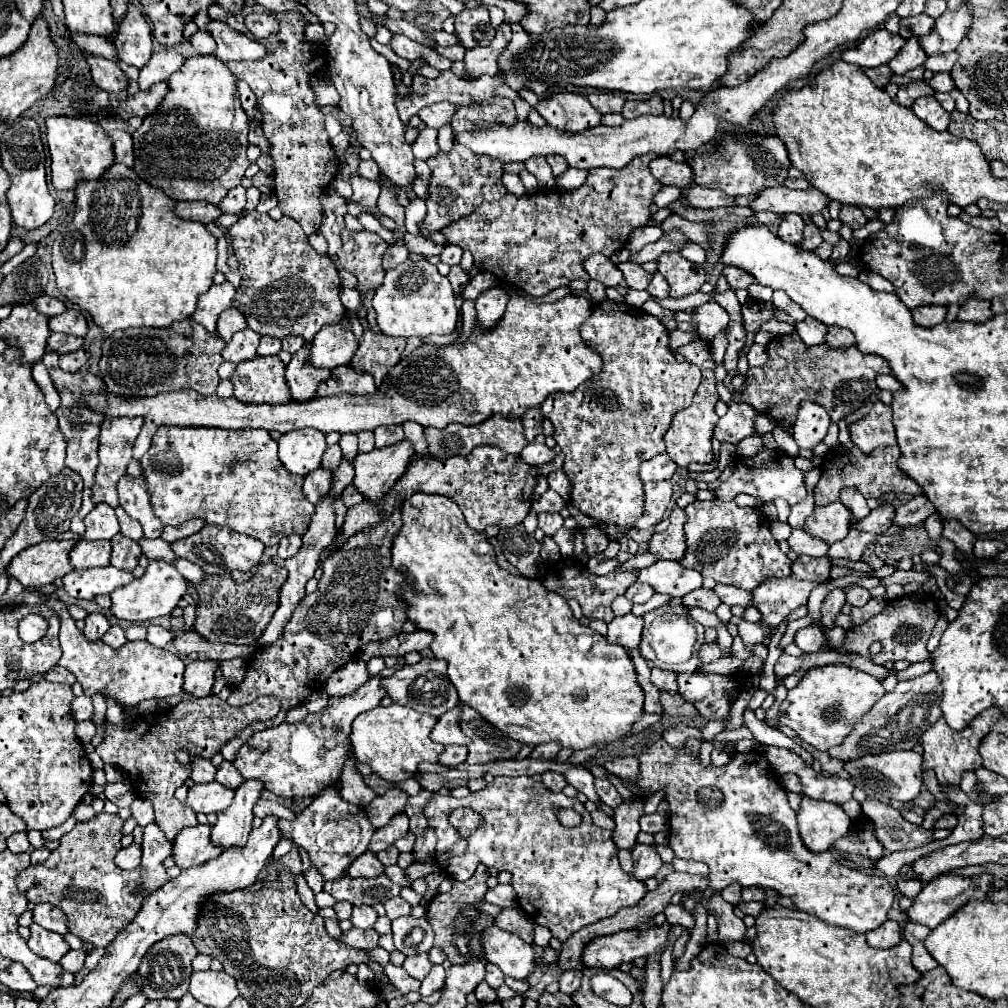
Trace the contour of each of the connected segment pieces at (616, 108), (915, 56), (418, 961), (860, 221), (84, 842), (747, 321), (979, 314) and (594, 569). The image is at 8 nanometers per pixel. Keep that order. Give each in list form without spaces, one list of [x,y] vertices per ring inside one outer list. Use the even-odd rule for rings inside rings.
[[[592,93],[588,95],[588,101],[604,115],[604,113],[620,113],[624,99],[616,93]]]
[[[910,37],[910,41],[898,51],[898,55],[888,63],[888,67],[896,75],[904,75],[904,73],[912,71],[914,67],[922,65],[924,61],[926,61],[926,53],[920,49],[918,37]]]
[[[422,953],[422,955],[412,955],[412,957],[406,957],[406,961],[404,961],[404,965],[402,965],[414,979],[424,979],[426,975],[428,975],[428,971],[430,971],[430,967],[432,967],[432,963],[430,963],[430,959],[428,959],[428,955],[426,953]]]
[[[842,205],[842,209],[840,209],[840,221],[844,225],[848,225],[850,229],[854,229],[854,231],[860,229],[860,227],[864,227],[868,223],[868,219],[864,217],[864,213],[856,205]]]
[[[98,813],[90,821],[76,823],[74,829],[60,839],[58,849],[54,849],[44,863],[30,865],[18,877],[18,887],[30,903],[46,901],[60,907],[68,915],[70,933],[78,935],[82,941],[90,941],[96,947],[106,947],[108,943],[112,943],[118,931],[122,931],[126,925],[132,923],[144,901],[138,899],[138,895],[134,895],[134,891],[138,891],[138,869],[122,871],[114,865],[114,855],[122,849],[120,829],[122,829],[122,819],[118,815],[108,815],[108,813]]]
[[[748,299],[742,305],[742,317],[744,317],[744,329],[750,333],[756,333],[762,329],[762,325],[770,319],[774,319],[776,309],[772,305],[772,301],[756,301],[756,299]]]
[[[970,299],[970,303],[964,303],[958,311],[958,321],[970,321],[970,323],[986,323],[992,319],[990,303],[984,299]]]
[[[602,555],[588,559],[588,571],[592,575],[608,575],[608,573],[616,571],[616,567],[618,567],[616,559],[602,559]]]

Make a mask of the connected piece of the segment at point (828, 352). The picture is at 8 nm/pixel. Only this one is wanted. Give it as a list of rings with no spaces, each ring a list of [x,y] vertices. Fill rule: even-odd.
[[[798,333],[774,337],[768,343],[768,357],[770,359],[764,367],[750,367],[748,387],[742,391],[742,395],[734,395],[734,399],[750,403],[754,409],[758,409],[758,413],[770,415],[778,425],[774,429],[778,449],[793,458],[799,455],[799,448],[788,433],[788,428],[794,425],[794,419],[798,417],[798,407],[804,401],[822,405],[834,417],[834,423],[838,423],[846,415],[858,411],[866,401],[872,399],[872,395],[878,393],[878,375],[892,373],[886,359],[878,355],[864,355],[856,347],[808,347],[806,343],[802,343]]]

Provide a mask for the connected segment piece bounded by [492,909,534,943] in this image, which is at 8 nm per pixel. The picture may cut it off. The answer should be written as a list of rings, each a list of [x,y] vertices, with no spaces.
[[[502,909],[502,913],[498,917],[494,917],[492,925],[496,925],[498,929],[504,929],[504,931],[512,931],[526,943],[534,943],[532,921],[518,909]]]

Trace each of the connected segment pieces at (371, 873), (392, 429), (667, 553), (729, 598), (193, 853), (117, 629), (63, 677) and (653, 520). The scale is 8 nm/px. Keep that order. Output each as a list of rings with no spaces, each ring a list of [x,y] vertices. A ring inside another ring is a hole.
[[[374,851],[362,853],[354,863],[350,865],[350,871],[346,871],[348,877],[380,877],[384,875],[384,865],[378,861]]]
[[[386,425],[386,427],[376,427],[374,429],[376,435],[376,447],[386,447],[386,445],[394,445],[398,441],[404,439],[404,431],[402,425]]]
[[[674,507],[670,513],[670,525],[662,533],[654,533],[648,543],[648,553],[658,559],[680,561],[686,555],[686,539],[684,539],[684,523],[686,513],[680,507]]]
[[[716,585],[714,589],[718,593],[718,597],[722,599],[722,603],[726,605],[742,605],[742,607],[750,607],[752,605],[752,595],[742,591],[742,589],[736,589],[736,587],[730,587],[730,585]]]
[[[198,823],[196,827],[184,829],[174,839],[174,859],[182,869],[202,865],[210,859],[216,859],[224,851],[222,845],[214,845],[210,839],[210,825]]]
[[[114,625],[114,627],[110,627],[110,629],[106,631],[106,635],[102,637],[102,641],[104,641],[108,647],[112,647],[112,649],[118,649],[118,647],[122,647],[122,645],[126,643],[124,629],[122,629],[120,625]]]
[[[56,665],[56,667],[52,667],[46,675],[44,675],[48,681],[52,681],[52,683],[68,683],[68,685],[72,685],[76,679],[74,679],[74,675],[70,675],[64,667],[60,667],[60,665]]]
[[[658,481],[658,483],[644,483],[646,503],[644,513],[636,523],[636,529],[648,529],[662,521],[666,509],[672,505],[672,483]]]

